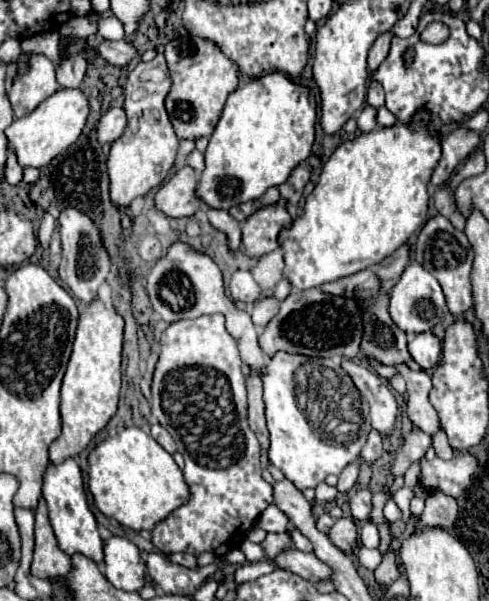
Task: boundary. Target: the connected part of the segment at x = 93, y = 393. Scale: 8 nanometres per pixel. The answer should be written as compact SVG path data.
M93 300L79 310L77 336L61 384L63 432L49 448L49 460L53 464L61 464L67 458L77 458L115 416L121 388L121 342L123 318L115 310L107 310L101 300Z

